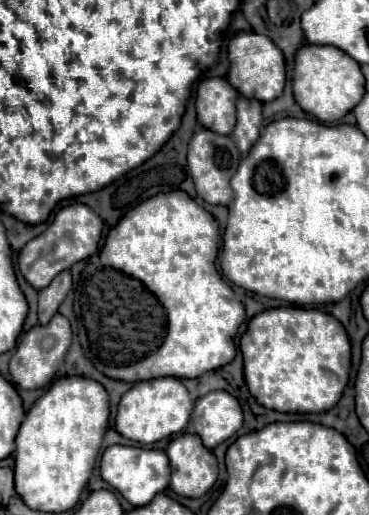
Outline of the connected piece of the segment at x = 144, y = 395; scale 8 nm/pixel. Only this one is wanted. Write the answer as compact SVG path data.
M161 377L155 381L135 383L119 401L119 411L115 419L115 429L125 439L137 443L155 443L175 433L181 433L189 423L189 415L193 409L193 401L185 385L175 377Z

